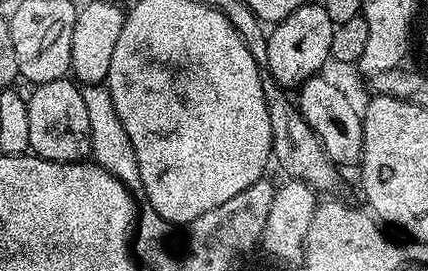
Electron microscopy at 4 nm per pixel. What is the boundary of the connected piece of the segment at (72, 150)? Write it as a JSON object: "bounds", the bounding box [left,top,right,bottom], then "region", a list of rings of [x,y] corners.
{"bounds":[26,76,91,161],"region":[[[70,76],[56,81],[46,81],[43,85],[35,85],[30,97],[26,98],[29,111],[29,143],[30,152],[47,161],[87,161],[91,157],[91,132],[89,131],[89,115],[85,112],[83,89]]]}

